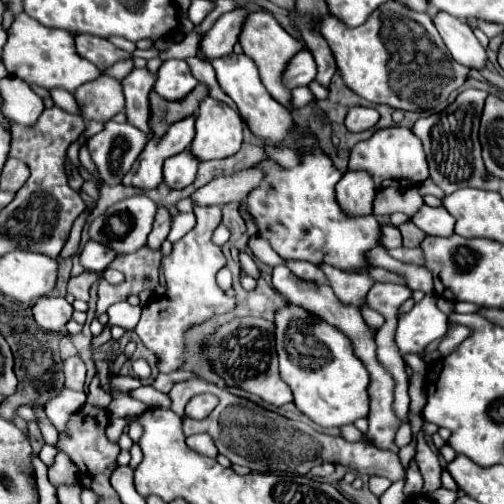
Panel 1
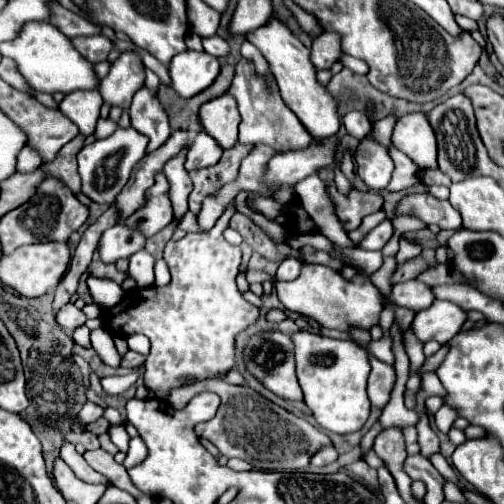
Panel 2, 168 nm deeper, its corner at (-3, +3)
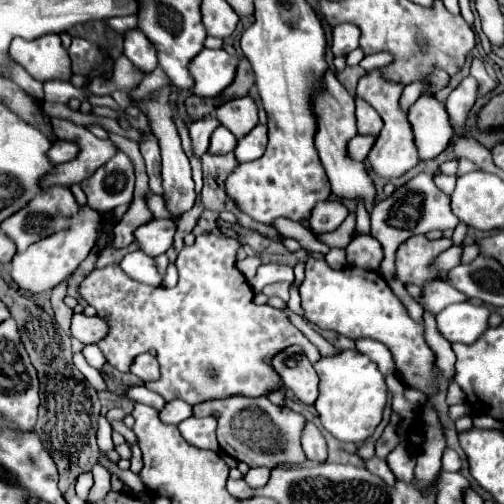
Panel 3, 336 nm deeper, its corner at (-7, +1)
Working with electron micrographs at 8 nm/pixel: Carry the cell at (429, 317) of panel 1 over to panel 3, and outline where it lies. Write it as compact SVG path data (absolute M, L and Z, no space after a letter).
M468 302L450 304L440 314L436 314L438 332L448 342L472 344L488 328L488 306L474 306Z

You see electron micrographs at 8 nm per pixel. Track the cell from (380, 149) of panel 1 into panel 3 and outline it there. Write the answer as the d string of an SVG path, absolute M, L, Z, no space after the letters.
M418 98L408 112L408 122L412 124L414 144L420 160L432 160L448 148L452 128L444 104L436 98Z

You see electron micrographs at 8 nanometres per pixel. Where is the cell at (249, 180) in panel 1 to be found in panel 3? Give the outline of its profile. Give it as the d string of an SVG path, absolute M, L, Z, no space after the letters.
M354 136L350 142L348 142L348 156L352 156L352 160L364 160L366 154L370 152L374 144L374 136Z

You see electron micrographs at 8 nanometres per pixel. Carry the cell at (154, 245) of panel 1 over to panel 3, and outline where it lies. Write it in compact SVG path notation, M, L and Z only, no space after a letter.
M208 116L208 118L202 118L194 124L190 124L188 128L188 134L190 134L190 142L192 142L192 150L194 150L194 156L200 160L200 156L208 150L208 144L210 144L210 134L214 132L214 128L218 126L218 120L214 116Z

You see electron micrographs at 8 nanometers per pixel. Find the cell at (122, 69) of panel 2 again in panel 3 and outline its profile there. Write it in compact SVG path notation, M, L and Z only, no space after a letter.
M130 30L124 36L124 54L140 72L150 74L158 66L156 50L140 30Z

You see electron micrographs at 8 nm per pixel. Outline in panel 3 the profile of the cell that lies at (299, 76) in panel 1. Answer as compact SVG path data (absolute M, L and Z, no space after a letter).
M338 24L332 32L332 52L334 56L346 56L358 48L360 30L354 24Z

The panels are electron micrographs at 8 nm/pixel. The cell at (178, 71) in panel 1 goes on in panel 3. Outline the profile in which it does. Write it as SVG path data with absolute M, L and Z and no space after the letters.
M202 50L190 60L190 76L194 80L192 94L196 96L218 96L234 78L238 58L224 50Z

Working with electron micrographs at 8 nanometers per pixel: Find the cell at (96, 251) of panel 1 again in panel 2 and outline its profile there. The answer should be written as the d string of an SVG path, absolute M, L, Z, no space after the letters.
M116 224L108 228L100 240L100 256L104 262L116 262L120 258L130 258L146 246L146 236L126 224Z

